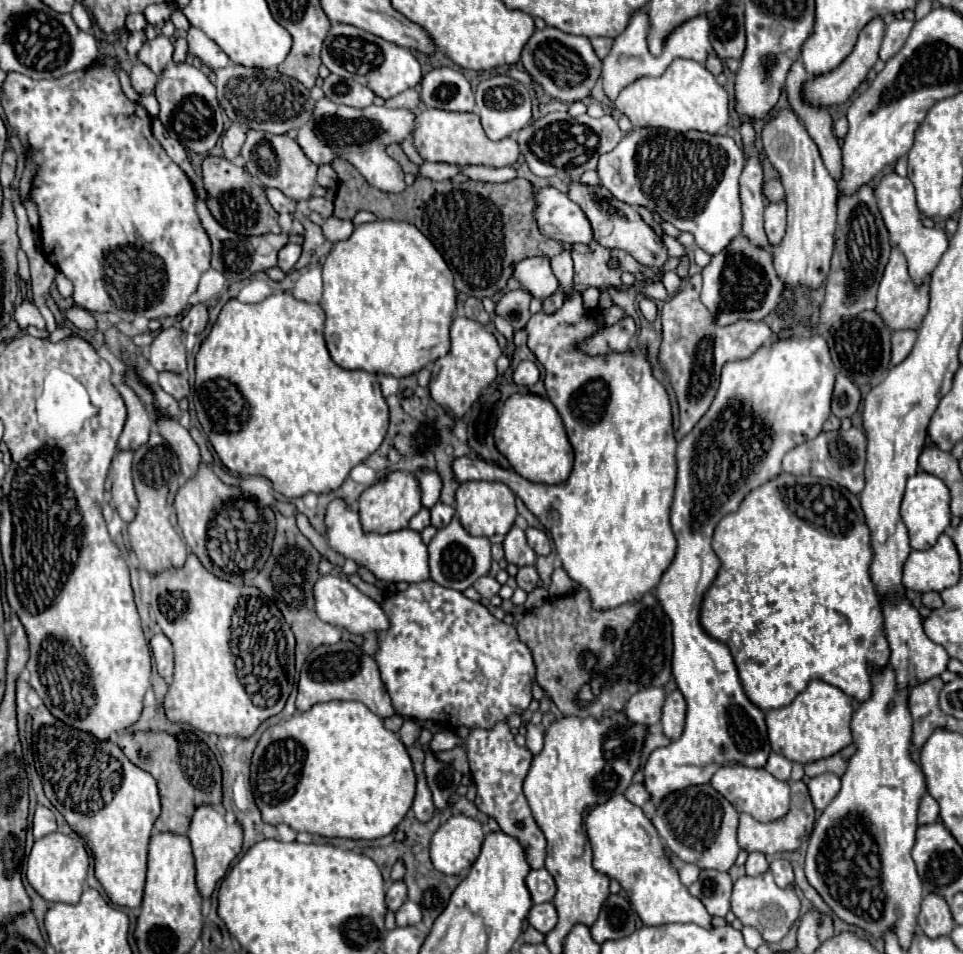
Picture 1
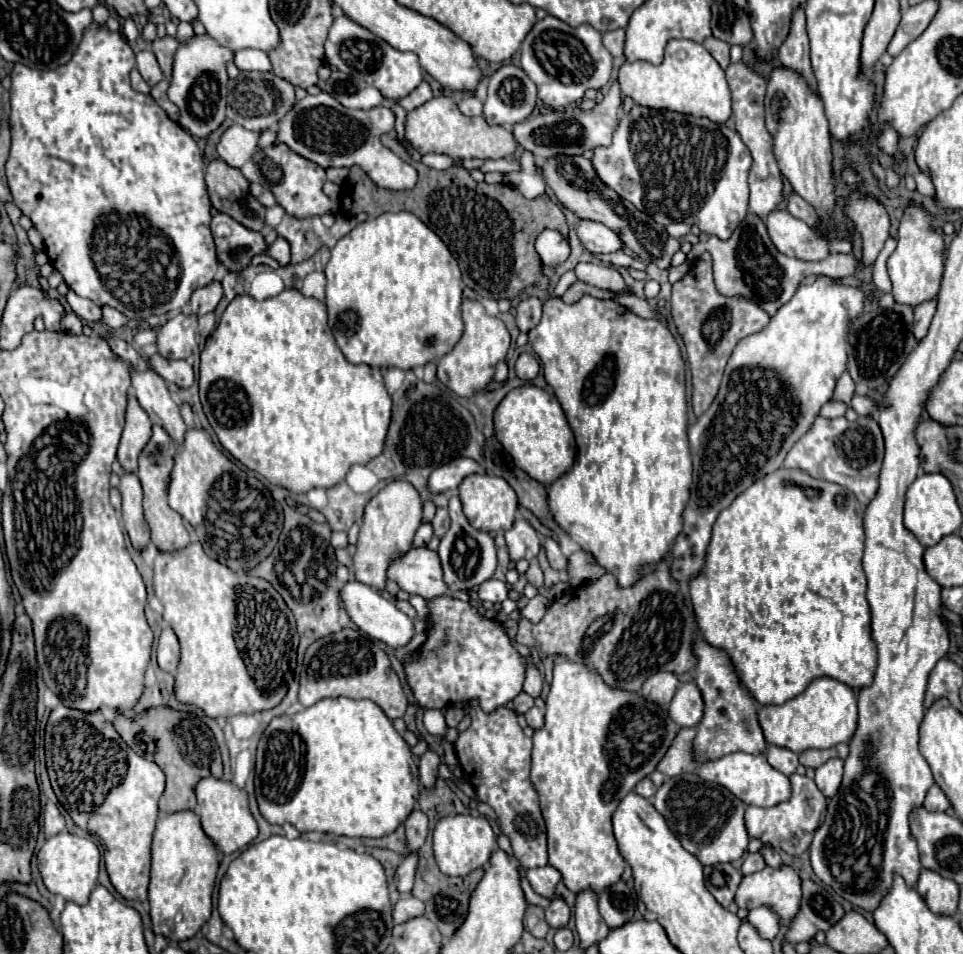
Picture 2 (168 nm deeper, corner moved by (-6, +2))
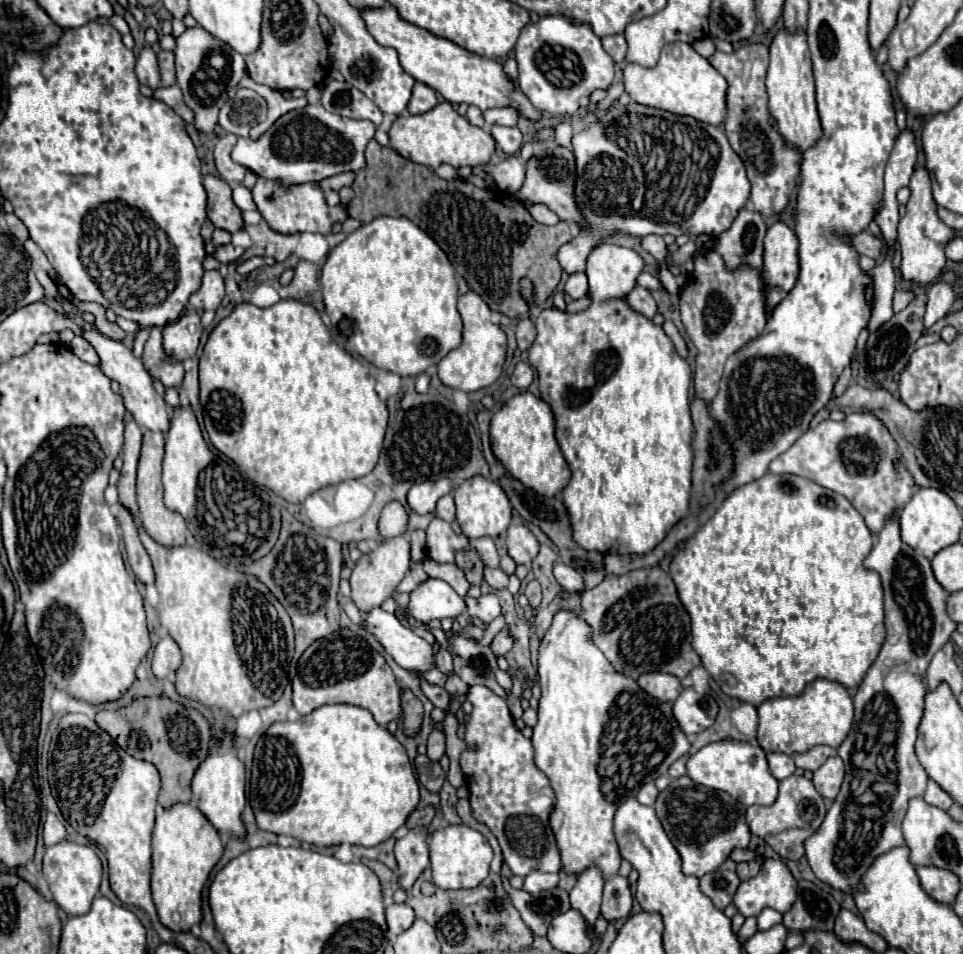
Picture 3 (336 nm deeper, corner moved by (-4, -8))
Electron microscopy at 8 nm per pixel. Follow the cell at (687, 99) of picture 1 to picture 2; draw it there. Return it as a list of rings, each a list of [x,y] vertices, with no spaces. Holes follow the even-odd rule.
[[[672,39],[666,45],[664,61],[652,65],[648,61],[624,61],[618,71],[622,95],[630,95],[638,105],[652,109],[670,109],[694,117],[708,117],[714,123],[726,123],[730,117],[730,89],[724,69],[700,45],[688,39]]]

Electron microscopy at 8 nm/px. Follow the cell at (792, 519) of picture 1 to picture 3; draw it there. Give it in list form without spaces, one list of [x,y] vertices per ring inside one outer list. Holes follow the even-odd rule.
[[[768,473],[762,479],[738,487],[734,493],[730,493],[722,505],[716,509],[716,513],[694,533],[692,539],[688,539],[678,553],[674,555],[674,561],[670,565],[670,575],[676,583],[678,597],[682,605],[686,607],[690,619],[692,619],[692,647],[700,655],[702,665],[710,671],[714,681],[720,685],[720,689],[736,697],[744,703],[750,703],[758,707],[760,703],[768,699],[778,697],[798,697],[802,695],[804,687],[816,679],[830,679],[844,687],[860,687],[866,671],[878,657],[878,651],[882,647],[884,635],[884,611],[882,611],[882,585],[880,577],[874,571],[866,571],[862,567],[864,557],[870,553],[874,541],[872,533],[866,527],[862,515],[852,507],[852,503],[824,487],[818,487],[810,479],[798,477],[798,475],[774,475]]]

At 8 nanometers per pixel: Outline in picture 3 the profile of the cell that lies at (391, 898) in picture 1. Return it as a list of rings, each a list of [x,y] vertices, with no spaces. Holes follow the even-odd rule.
[[[410,829],[402,839],[396,841],[394,847],[396,861],[398,861],[398,875],[400,875],[400,889],[410,891],[414,881],[426,869],[428,861],[428,847],[426,847],[426,829]]]

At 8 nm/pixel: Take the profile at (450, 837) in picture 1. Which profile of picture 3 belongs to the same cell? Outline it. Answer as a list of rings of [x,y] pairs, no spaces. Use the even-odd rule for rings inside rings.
[[[448,825],[446,829],[434,831],[430,839],[430,863],[432,863],[432,881],[440,889],[470,889],[478,887],[490,873],[492,847],[488,839],[468,827],[468,825]]]

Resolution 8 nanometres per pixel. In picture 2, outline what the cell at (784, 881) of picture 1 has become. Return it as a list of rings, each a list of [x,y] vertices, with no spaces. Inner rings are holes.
[[[762,845],[758,853],[764,857],[764,863],[766,863],[766,865],[770,865],[770,867],[780,867],[780,865],[782,865],[780,855],[778,855],[770,845]]]

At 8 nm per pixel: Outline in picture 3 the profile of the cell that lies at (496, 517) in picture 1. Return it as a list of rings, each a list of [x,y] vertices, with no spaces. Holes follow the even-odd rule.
[[[474,477],[466,479],[460,487],[454,491],[454,501],[456,501],[456,521],[462,527],[462,533],[468,539],[478,539],[478,537],[498,537],[502,535],[512,519],[512,507],[506,497],[506,493],[490,479],[484,477]]]

